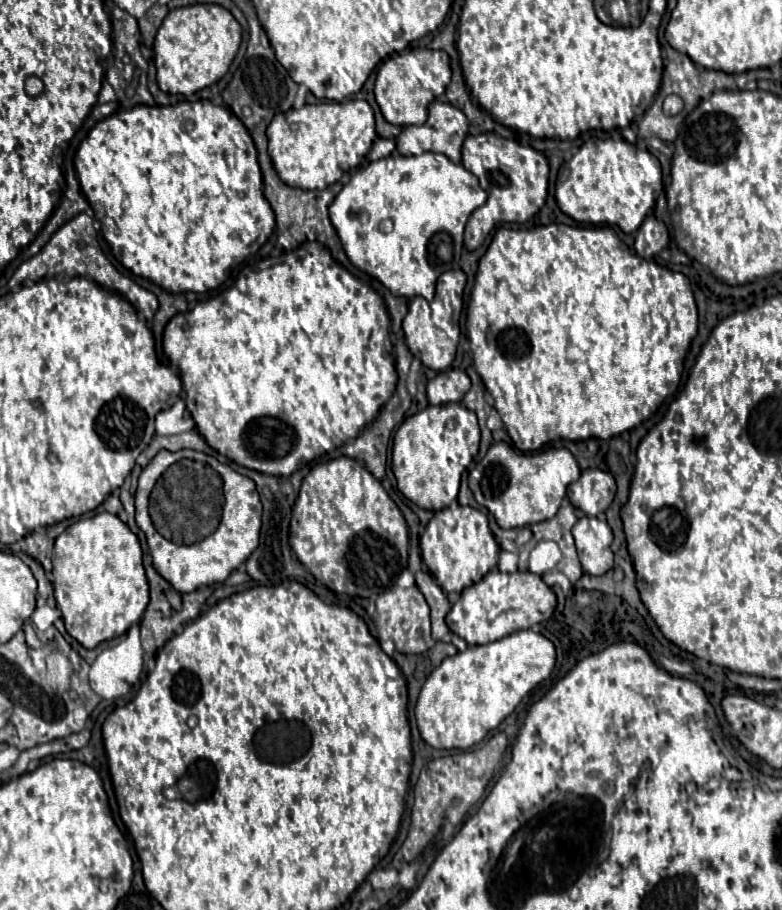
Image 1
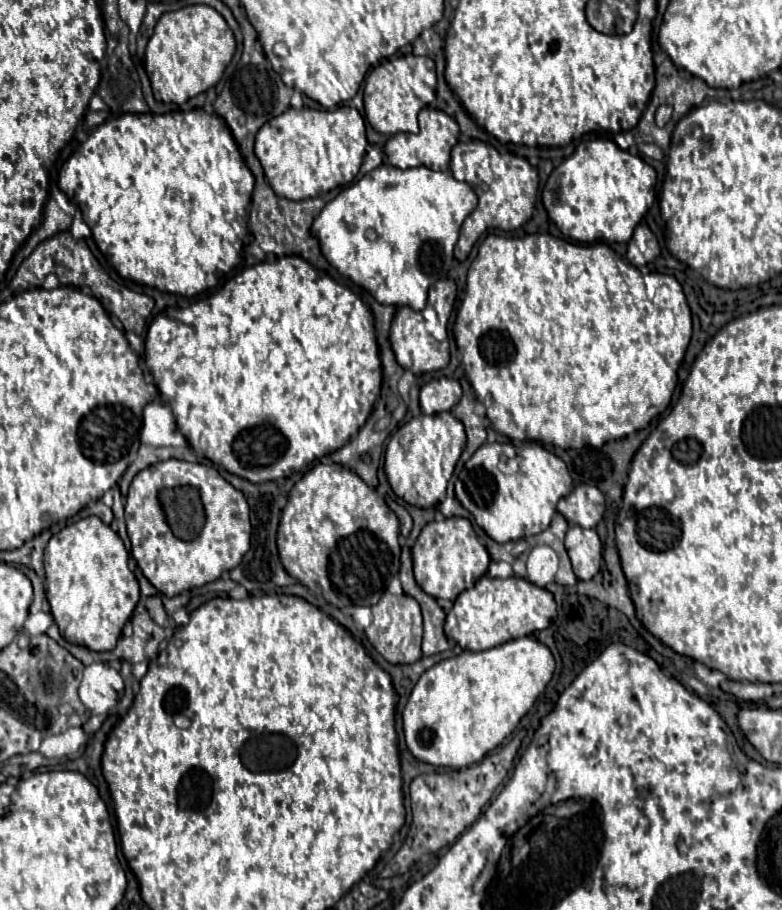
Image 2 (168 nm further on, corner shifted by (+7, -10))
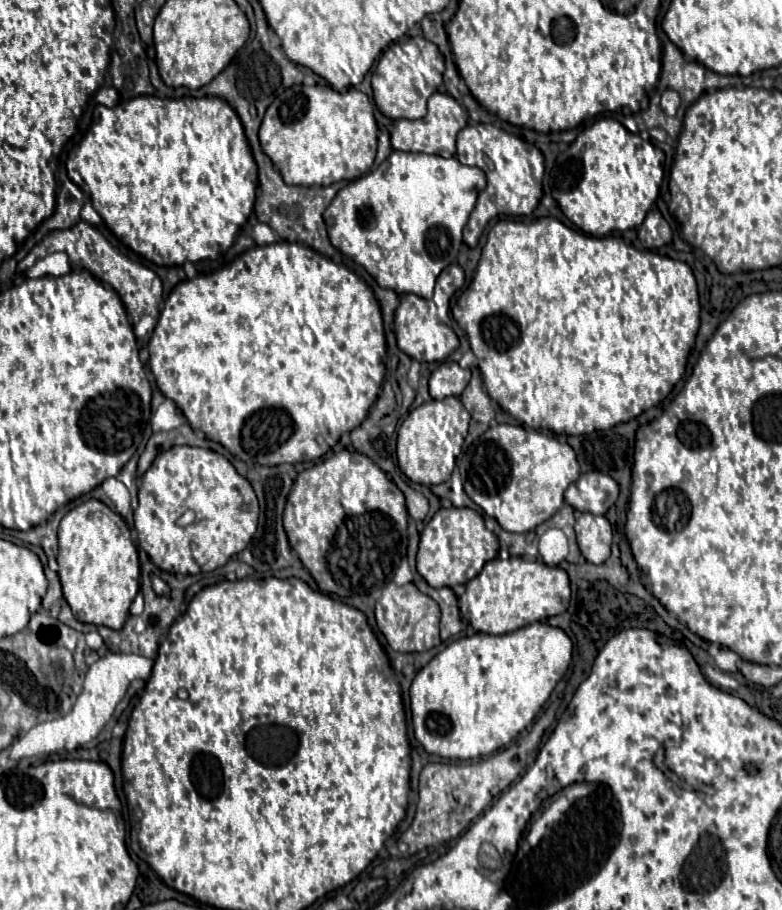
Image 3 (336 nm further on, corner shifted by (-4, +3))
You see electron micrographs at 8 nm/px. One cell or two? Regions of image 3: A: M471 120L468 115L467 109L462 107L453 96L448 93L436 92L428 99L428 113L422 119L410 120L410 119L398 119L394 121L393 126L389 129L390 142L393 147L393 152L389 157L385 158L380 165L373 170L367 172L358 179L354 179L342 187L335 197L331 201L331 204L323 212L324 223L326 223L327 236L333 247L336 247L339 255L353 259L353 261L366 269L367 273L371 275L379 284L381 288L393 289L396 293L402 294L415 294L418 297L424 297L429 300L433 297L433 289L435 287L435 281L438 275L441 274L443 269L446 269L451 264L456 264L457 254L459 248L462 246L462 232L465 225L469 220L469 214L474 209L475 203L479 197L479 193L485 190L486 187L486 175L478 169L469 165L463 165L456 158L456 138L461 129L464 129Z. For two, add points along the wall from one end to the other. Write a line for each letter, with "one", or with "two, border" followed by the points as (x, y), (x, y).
A: two, border (393, 150), (425, 152), (445, 157), (455, 156)

